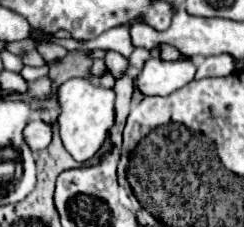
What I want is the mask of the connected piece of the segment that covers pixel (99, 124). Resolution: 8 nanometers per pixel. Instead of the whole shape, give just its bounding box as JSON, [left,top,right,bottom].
[57,78,115,162]

